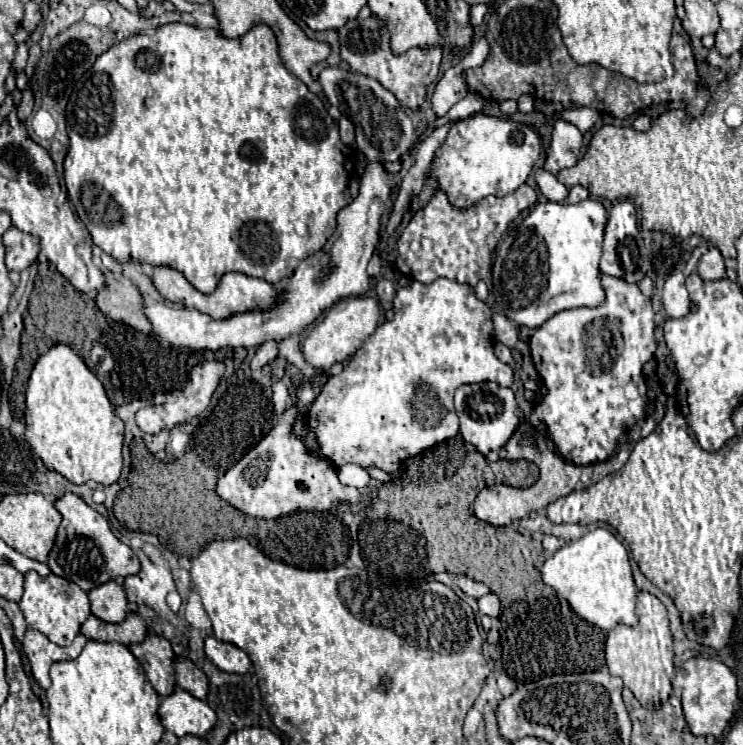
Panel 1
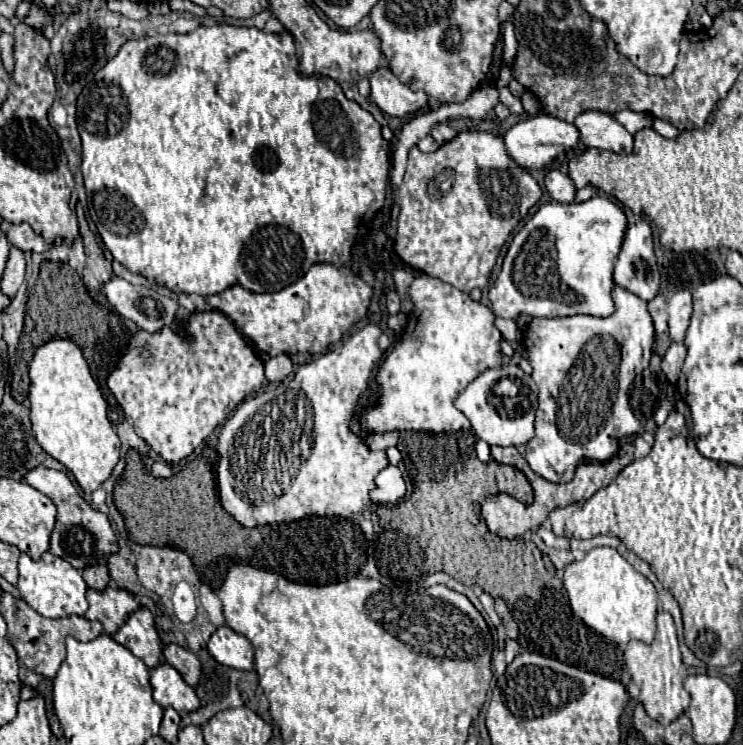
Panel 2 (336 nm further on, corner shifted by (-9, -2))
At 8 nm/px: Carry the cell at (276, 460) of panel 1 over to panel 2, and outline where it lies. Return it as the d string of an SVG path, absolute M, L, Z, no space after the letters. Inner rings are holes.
M365 325L357 333L345 337L339 349L331 349L319 359L301 365L295 377L279 383L275 391L269 387L243 401L227 423L223 423L217 439L217 489L223 509L241 525L259 527L291 523L311 515L351 517L369 503L369 491L375 489L375 477L389 461L385 451L371 451L363 439L351 431L351 421L359 409L361 397L369 391L371 375L383 357L383 351L377 345L379 335L381 329L377 325Z

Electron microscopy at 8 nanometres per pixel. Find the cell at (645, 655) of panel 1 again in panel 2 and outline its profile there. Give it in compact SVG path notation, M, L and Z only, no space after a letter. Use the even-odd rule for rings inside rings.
M667 611L657 613L657 635L651 645L641 643L641 641L631 641L627 645L625 665L633 683L639 687L639 701L643 703L645 713L651 719L669 725L671 721L675 721L679 715L687 711L689 693L683 687L686 667L682 662L676 627Z

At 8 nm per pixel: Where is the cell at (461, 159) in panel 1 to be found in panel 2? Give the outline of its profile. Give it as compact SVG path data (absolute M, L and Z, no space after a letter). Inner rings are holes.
M537 113L517 123L505 133L505 145L511 159L515 159L523 169L541 169L543 165L551 163L561 151L577 145L577 141L579 141L579 131L573 123L567 123L563 119L545 113Z

